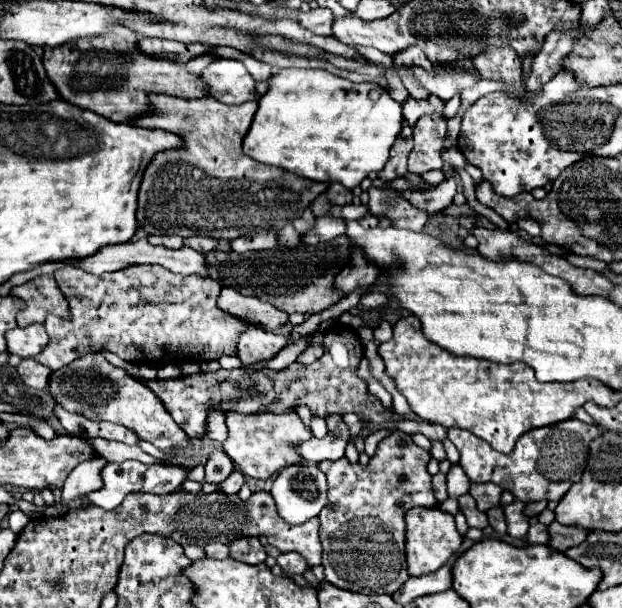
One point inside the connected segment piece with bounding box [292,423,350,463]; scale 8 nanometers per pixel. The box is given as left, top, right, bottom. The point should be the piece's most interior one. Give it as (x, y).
(332, 447)

